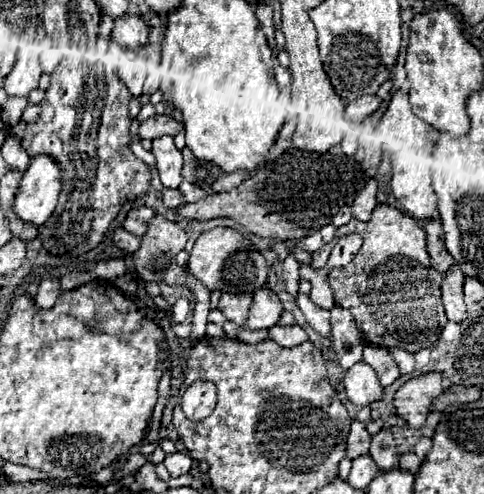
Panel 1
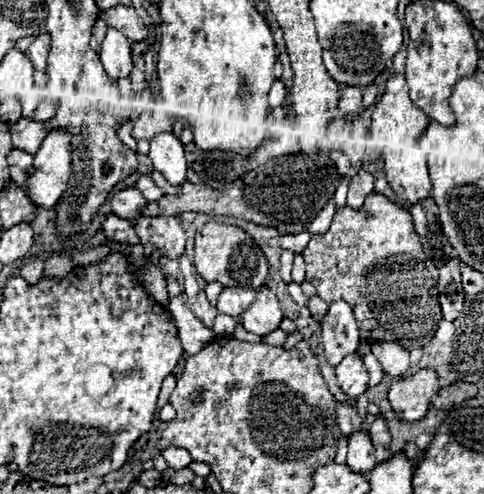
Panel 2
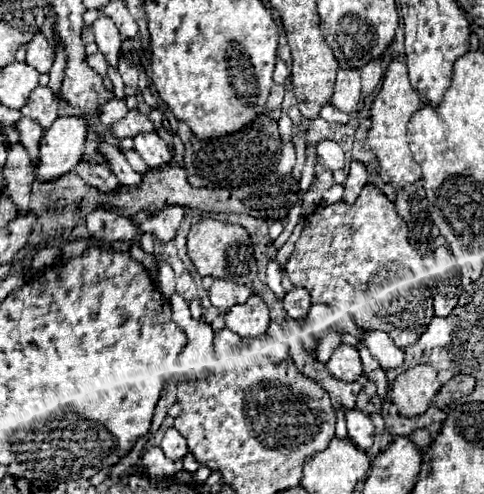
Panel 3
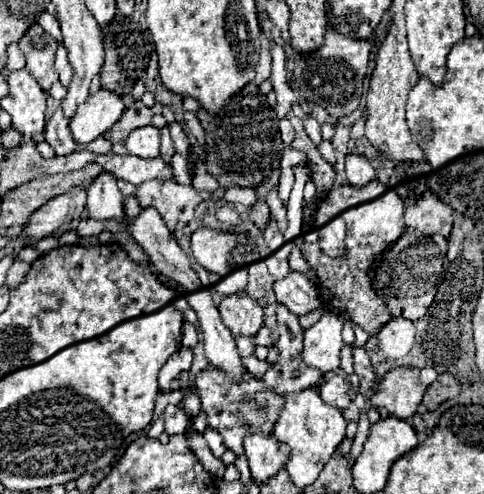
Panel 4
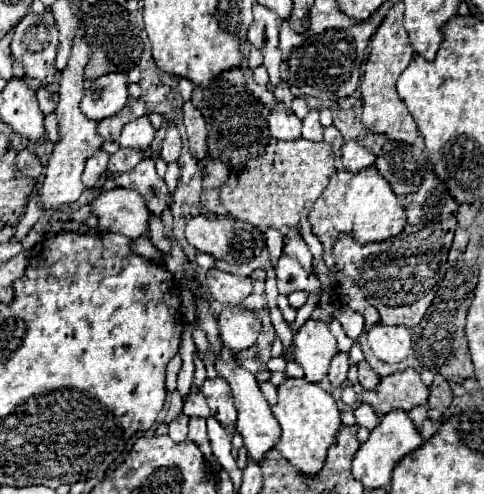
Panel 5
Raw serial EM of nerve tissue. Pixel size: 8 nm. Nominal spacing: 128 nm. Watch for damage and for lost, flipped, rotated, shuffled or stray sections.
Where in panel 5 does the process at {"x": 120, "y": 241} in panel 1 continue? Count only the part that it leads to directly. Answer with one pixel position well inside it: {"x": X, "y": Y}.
{"x": 96, "y": 165}

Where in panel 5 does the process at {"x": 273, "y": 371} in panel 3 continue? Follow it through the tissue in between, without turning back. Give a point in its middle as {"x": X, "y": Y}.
{"x": 217, "y": 392}

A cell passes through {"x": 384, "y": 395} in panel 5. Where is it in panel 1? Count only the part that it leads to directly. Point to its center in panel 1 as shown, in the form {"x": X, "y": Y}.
{"x": 412, "y": 402}

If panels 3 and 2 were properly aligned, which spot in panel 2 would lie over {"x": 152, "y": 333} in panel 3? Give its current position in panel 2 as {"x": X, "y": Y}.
{"x": 159, "y": 330}

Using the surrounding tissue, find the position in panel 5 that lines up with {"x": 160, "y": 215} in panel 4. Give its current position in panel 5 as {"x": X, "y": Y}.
{"x": 156, "y": 206}

